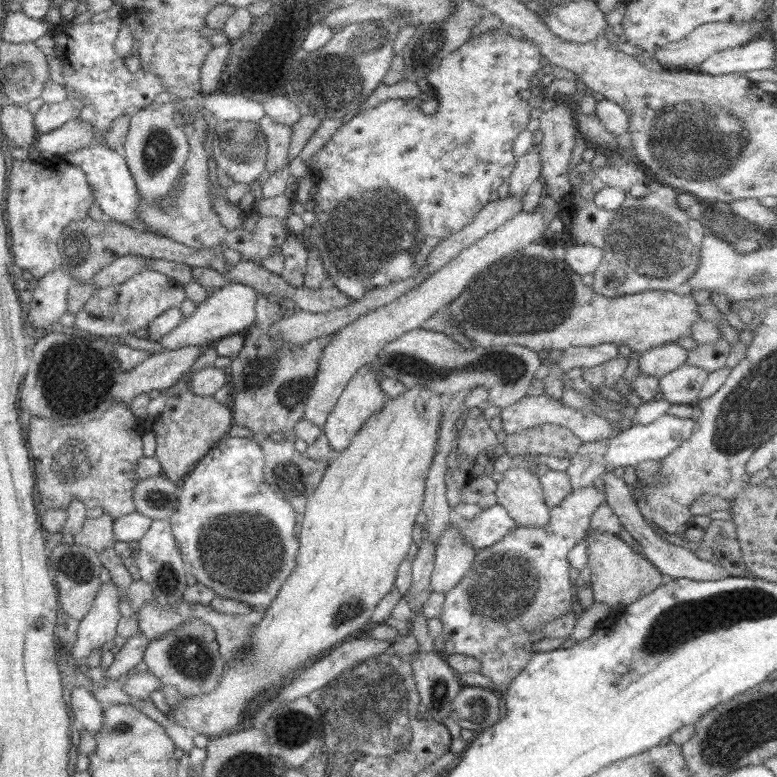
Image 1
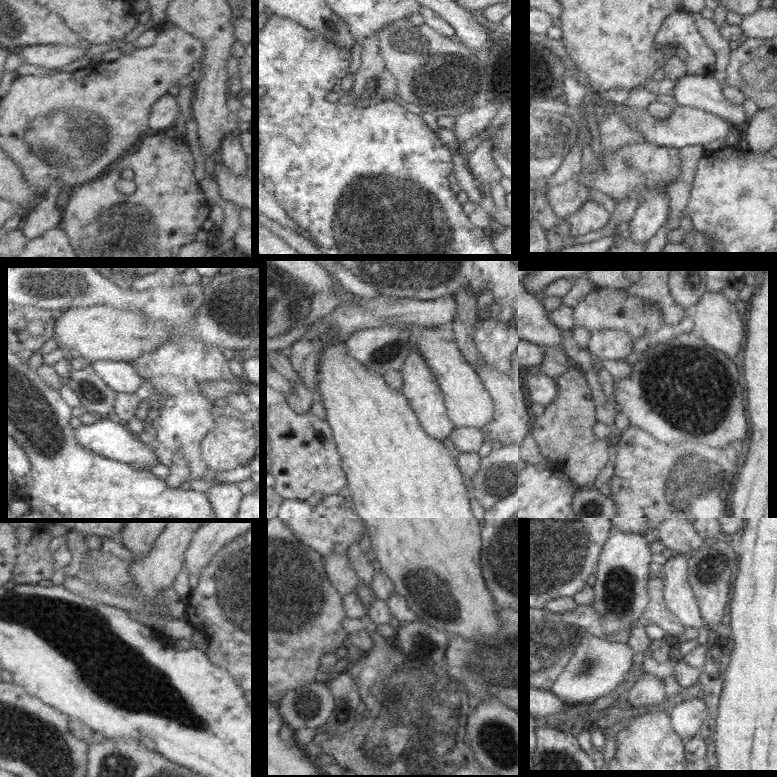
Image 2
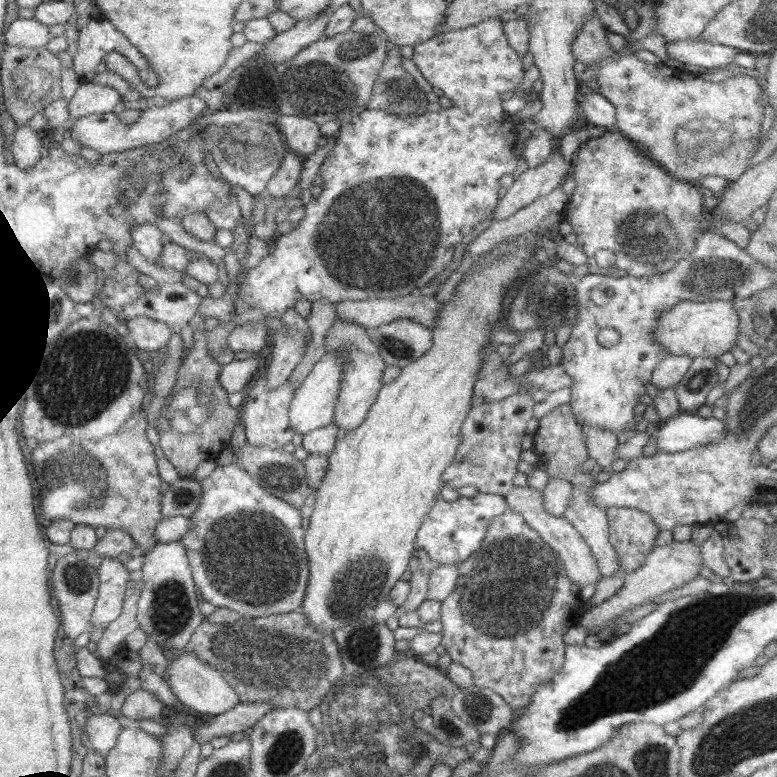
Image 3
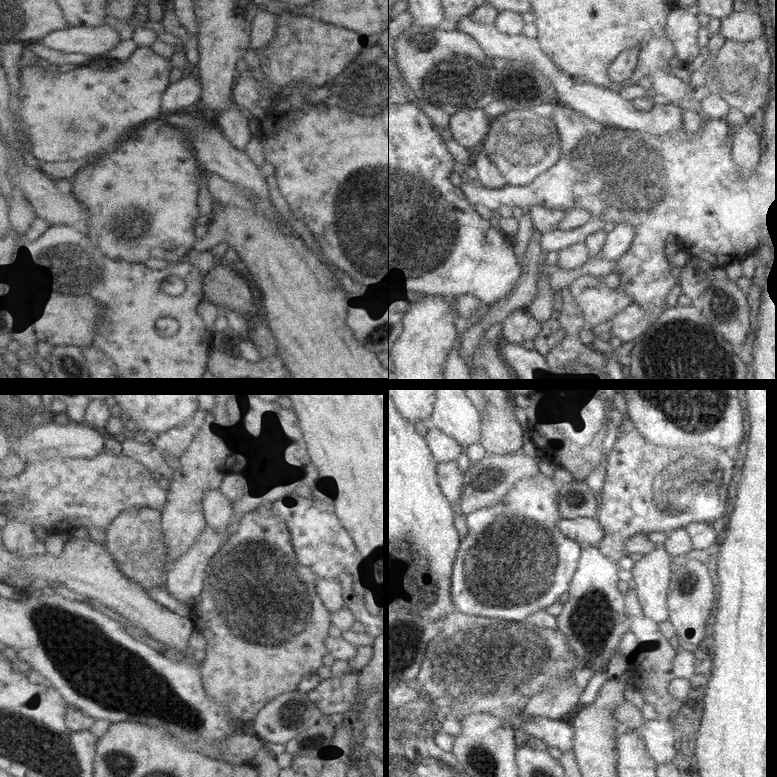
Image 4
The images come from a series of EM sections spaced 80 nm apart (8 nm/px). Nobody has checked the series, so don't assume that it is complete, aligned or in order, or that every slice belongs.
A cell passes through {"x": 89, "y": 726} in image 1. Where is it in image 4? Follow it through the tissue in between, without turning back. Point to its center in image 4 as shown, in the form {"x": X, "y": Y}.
{"x": 657, "y": 734}

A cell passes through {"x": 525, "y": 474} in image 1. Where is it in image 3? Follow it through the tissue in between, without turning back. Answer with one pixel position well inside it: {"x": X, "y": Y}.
{"x": 556, "y": 533}

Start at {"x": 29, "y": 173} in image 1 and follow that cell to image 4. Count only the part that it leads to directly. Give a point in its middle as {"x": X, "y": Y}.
{"x": 682, "y": 185}

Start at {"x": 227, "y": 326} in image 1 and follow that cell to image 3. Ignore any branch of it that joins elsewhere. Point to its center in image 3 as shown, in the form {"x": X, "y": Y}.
{"x": 398, "y": 194}

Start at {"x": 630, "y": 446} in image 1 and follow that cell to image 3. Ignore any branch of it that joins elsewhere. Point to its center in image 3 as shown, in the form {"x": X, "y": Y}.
{"x": 679, "y": 433}

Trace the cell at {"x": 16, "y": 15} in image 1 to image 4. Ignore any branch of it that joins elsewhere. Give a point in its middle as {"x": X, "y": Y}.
{"x": 740, "y": 26}

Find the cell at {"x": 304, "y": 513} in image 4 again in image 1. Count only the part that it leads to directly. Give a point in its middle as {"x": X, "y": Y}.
{"x": 490, "y": 525}

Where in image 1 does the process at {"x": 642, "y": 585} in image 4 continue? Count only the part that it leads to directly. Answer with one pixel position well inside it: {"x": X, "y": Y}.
{"x": 100, "y": 626}

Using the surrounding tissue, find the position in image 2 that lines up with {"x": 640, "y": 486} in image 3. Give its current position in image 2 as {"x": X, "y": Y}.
{"x": 144, "y": 494}

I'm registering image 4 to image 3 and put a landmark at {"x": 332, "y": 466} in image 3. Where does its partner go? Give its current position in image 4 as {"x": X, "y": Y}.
{"x": 433, "y": 467}

